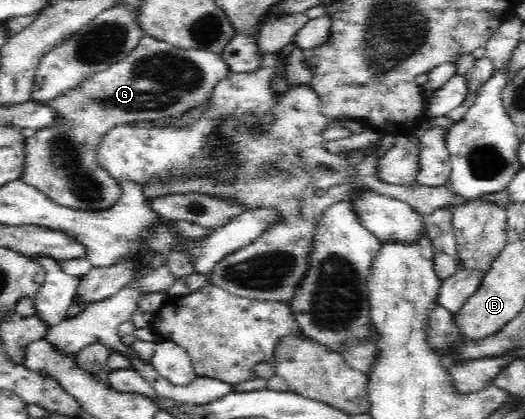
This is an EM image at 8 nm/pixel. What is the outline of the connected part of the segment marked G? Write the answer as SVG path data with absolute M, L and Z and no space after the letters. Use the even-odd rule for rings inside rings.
M146 34L145 37L142 39L142 42L140 43L140 45L138 45L137 49L134 49L134 51L130 52L128 56L123 57L123 59L121 61L115 62L114 65L112 65L109 69L100 71L98 73L94 73L94 75L90 75L90 77L88 77L87 79L84 79L84 81L80 81L73 88L66 89L66 91L64 91L64 93L60 93L58 95L58 97L52 97L50 99L50 101L34 102L34 100L31 99L31 101L33 101L33 103L37 103L37 105L40 106L40 108L50 110L50 113L52 113L52 118L51 118L51 122L48 125L42 126L40 129L37 129L33 136L25 138L25 167L24 167L22 176L20 178L21 181L26 183L27 185L34 186L34 187L40 189L40 191L42 191L42 192L44 192L44 194L48 195L48 197L50 197L50 199L52 199L52 200L54 200L54 201L56 201L62 205L68 205L68 207L74 207L74 208L80 208L80 209L106 209L106 208L109 208L112 204L115 204L120 199L120 197L122 197L123 185L122 185L121 180L115 179L110 174L110 171L103 165L103 161L101 160L100 149L101 149L102 141L105 141L105 139L106 139L106 135L108 135L108 133L110 133L110 131L112 131L112 129L114 129L115 127L118 127L119 125L127 124L127 123L130 123L133 121L160 120L160 119L163 120L163 119L170 118L170 117L176 117L176 116L184 115L184 113L188 114L188 111L192 111L192 109L194 109L195 107L198 107L200 105L200 103L202 103L203 101L206 101L206 98L208 97L208 95L210 95L211 87L216 85L219 81L222 81L222 78L224 77L224 75L226 75L226 73L228 73L228 70L227 70L226 64L224 64L224 61L222 60L221 52L212 52L212 51L204 50L204 49L180 49L177 46L174 46L174 45L171 45L170 43L167 43L166 41L161 41L160 39L157 39L156 37L152 37L151 35Z

